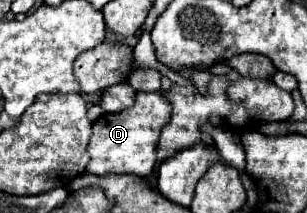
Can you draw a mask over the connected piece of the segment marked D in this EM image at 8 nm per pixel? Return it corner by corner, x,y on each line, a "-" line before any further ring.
139,91
137,103
119,113
105,113
93,123
93,135
89,143
91,161
87,171
93,175
107,173
133,173
139,177
149,177
157,167
157,145
161,129
171,119
171,105
161,91

